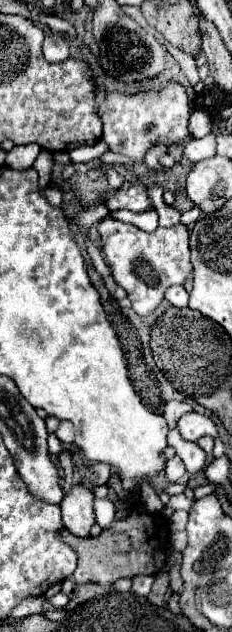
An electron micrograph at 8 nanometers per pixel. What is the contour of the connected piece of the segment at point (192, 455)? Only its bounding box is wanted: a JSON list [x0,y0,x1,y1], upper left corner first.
[167,428,206,476]

